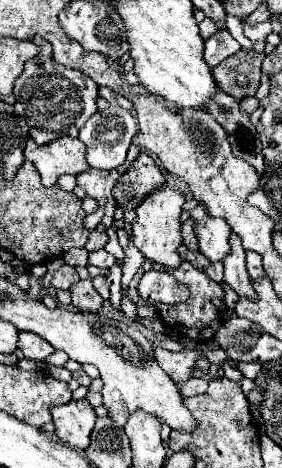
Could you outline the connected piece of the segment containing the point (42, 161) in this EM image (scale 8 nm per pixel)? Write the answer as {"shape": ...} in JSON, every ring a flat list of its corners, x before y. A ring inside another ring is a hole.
{"shape":[[31,137,25,145,25,159,31,161,39,175,43,187,53,187,63,173,79,175,89,169,85,159,85,145,79,139,59,137,53,143,39,147]]}

